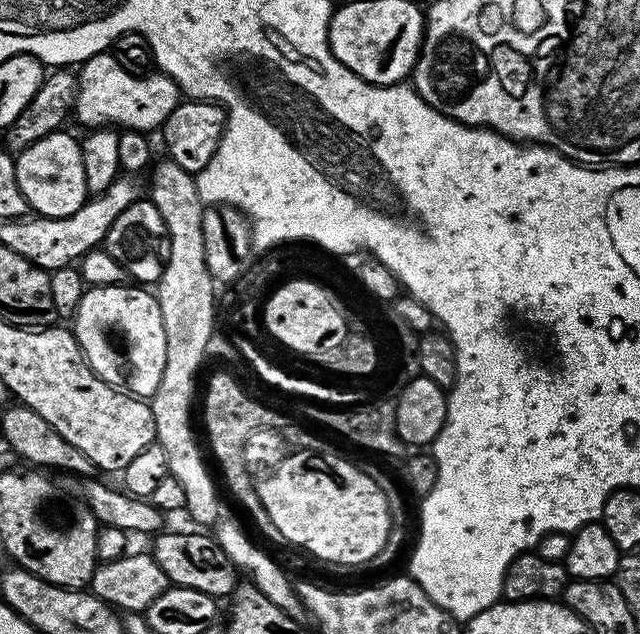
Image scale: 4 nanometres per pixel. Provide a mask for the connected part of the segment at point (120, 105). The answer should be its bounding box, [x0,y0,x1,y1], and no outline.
[72,53,180,133]

